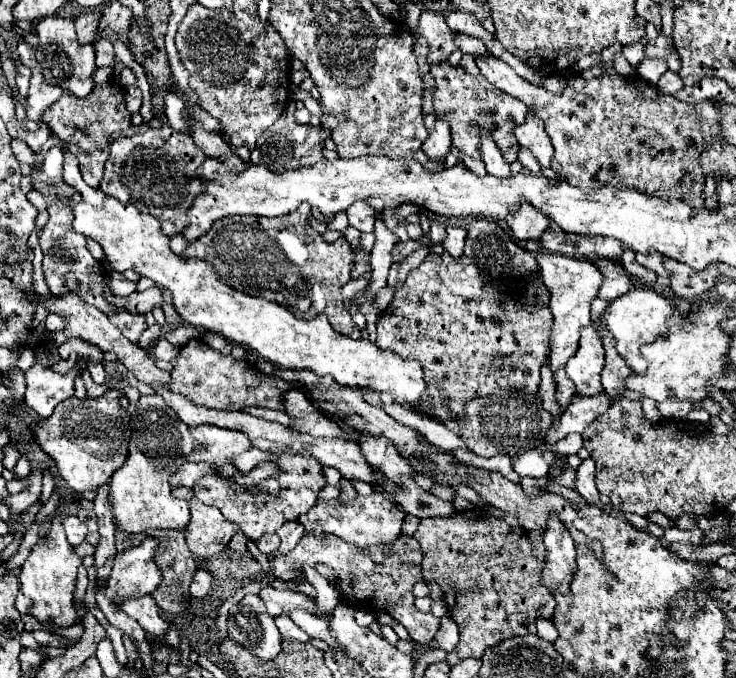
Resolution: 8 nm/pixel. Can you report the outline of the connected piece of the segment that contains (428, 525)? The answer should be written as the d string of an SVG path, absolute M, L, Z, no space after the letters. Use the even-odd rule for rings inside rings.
M462 512L452 516L434 516L422 518L414 538L422 544L424 560L422 574L426 582L434 582L444 592L444 602L448 608L448 616L456 622L460 632L460 642L456 646L456 654L460 658L482 658L484 650L496 646L502 640L514 636L536 634L538 618L552 618L556 600L554 596L540 584L540 572L544 568L546 548L542 542L530 540L528 532L518 526L508 526L504 520L488 514L488 512Z

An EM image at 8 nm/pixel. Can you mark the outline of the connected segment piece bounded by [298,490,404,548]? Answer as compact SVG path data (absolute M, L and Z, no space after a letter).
M374 490L374 494L356 498L352 504L340 504L338 500L322 502L322 512L306 512L298 520L306 526L306 532L334 532L342 540L366 548L372 544L390 544L390 540L402 530L404 510L400 510L390 496Z

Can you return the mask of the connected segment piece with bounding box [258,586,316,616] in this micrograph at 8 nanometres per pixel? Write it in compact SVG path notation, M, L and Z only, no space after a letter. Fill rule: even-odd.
M272 586L262 588L258 596L266 604L266 610L270 612L270 616L280 616L286 610L294 610L294 608L302 608L308 612L312 612L316 608L312 598L306 598L304 594L290 592L290 590L274 590Z

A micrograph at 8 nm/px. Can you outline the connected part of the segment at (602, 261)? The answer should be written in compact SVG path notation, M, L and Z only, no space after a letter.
M590 258L590 262L596 268L600 268L602 276L604 276L604 282L600 286L600 292L598 292L598 296L604 302L612 302L630 290L632 276L628 276L626 270L618 262L608 260L608 258Z

